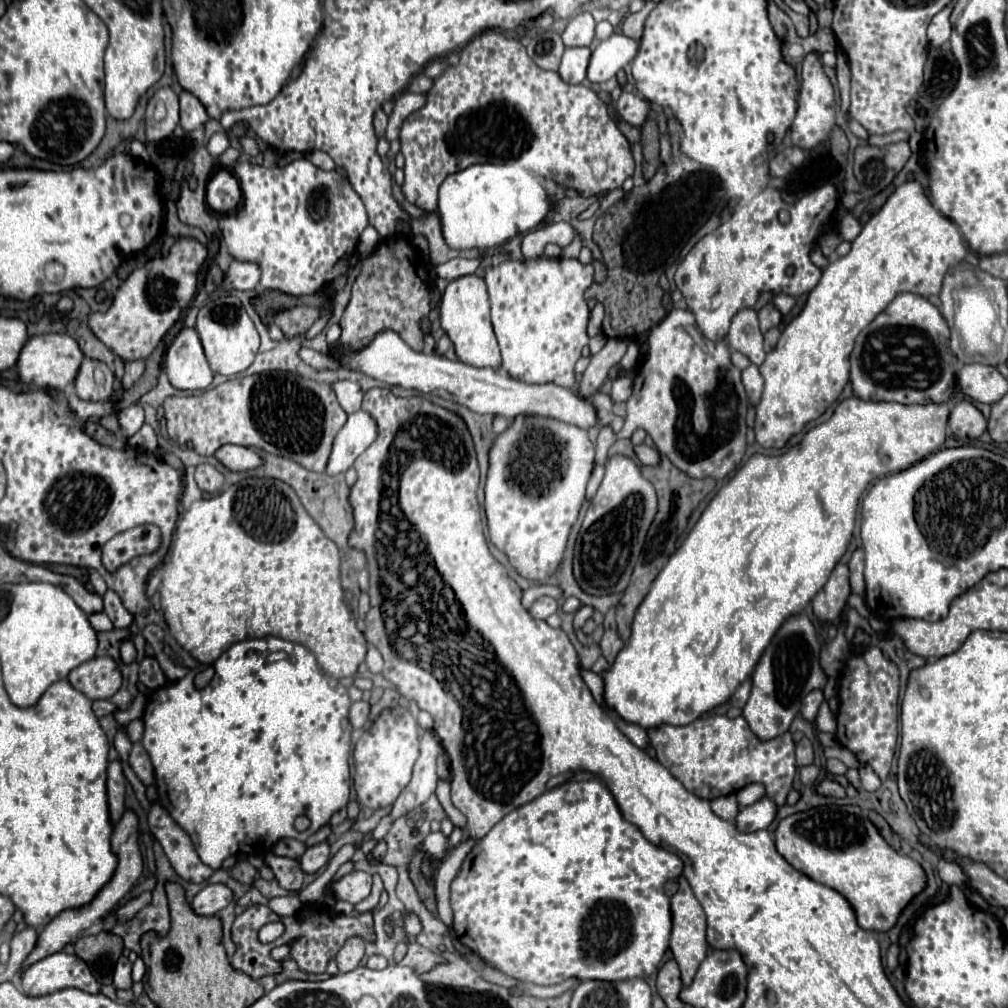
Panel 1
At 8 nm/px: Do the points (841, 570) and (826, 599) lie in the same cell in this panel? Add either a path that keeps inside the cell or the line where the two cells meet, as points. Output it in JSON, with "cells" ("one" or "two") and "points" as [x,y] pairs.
{"cells":"one","points":[[832,586]]}

